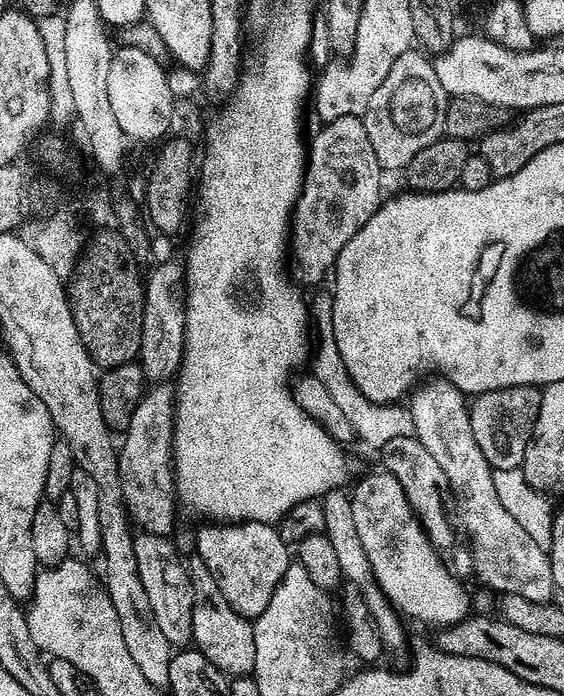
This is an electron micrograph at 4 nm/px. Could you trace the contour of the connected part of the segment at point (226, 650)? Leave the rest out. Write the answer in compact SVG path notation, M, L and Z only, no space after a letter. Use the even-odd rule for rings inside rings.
M193 555L186 567L192 577L192 593L194 594L194 614L192 615L192 639L194 648L200 651L224 673L228 678L252 676L254 673L254 630L253 621L240 616L222 598L222 590L218 590L218 582L214 582L214 574L204 565L204 560Z

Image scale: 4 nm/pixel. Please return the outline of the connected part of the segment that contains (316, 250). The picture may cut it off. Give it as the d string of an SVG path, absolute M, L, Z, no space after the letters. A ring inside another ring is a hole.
M359 116L336 118L321 128L313 140L311 137L306 152L304 186L292 210L290 225L291 255L292 252L296 255L301 274L312 284L335 269L342 246L366 226L382 203L382 169L378 158L374 158L374 146L370 146L363 119Z

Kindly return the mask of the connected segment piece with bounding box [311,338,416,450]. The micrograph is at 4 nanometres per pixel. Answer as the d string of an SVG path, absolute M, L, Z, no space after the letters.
M324 338L320 349L317 352L315 349L311 364L311 371L318 378L318 382L322 382L322 386L326 386L326 390L330 390L330 398L334 398L334 402L341 408L342 414L346 414L350 426L356 431L356 440L359 443L369 444L374 450L380 450L384 443L395 437L415 436L416 430L411 407L401 406L399 403L375 404L370 402L370 398L366 398L366 394L362 394L362 390L358 390L358 386L354 386L354 382L342 362L342 354L338 354L338 346L333 340Z

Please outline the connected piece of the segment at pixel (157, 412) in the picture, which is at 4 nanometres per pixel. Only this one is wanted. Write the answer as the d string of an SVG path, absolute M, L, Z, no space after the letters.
M153 383L140 397L134 414L119 445L118 474L122 498L129 517L143 531L157 534L165 531L164 524L178 512L176 474L172 467L172 431L176 421L176 389L171 383Z

